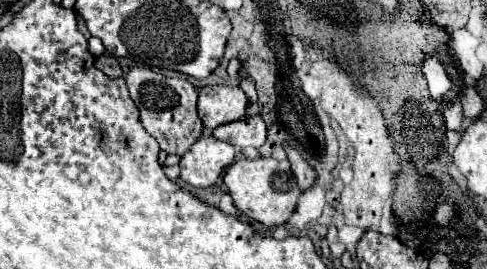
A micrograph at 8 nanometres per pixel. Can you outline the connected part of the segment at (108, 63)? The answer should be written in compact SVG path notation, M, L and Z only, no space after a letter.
M103 53L101 57L97 57L95 67L97 67L97 69L101 69L101 71L103 71L107 77L111 77L111 79L123 77L123 71L121 71L119 61L117 61L113 55L109 55L109 53Z

